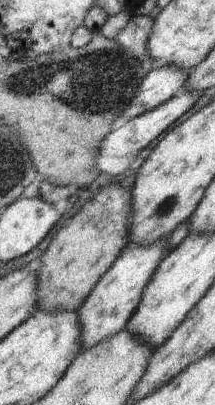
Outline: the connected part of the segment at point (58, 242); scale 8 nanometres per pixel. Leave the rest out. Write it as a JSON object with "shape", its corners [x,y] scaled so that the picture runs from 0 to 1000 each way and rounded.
{"shape":[[[498,452],[391,509],[391,516],[349,531],[312,558],[288,563],[237,590],[223,612],[191,635],[195,654],[181,667],[186,689],[177,696],[181,760],[219,765],[377,765],[419,726],[456,709],[474,686],[530,659],[558,632],[577,625],[605,600],[605,553],[623,536],[623,477],[619,459],[581,467],[572,457]]]}

